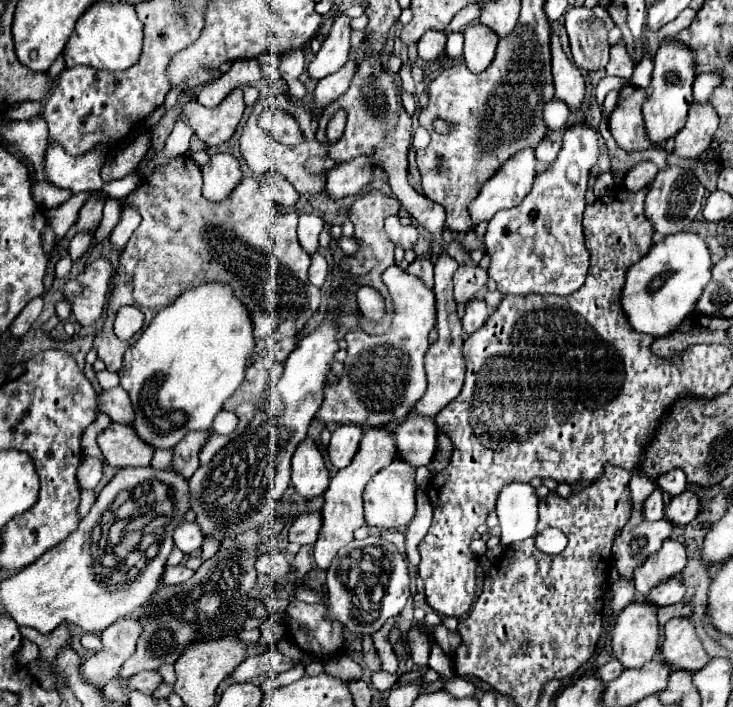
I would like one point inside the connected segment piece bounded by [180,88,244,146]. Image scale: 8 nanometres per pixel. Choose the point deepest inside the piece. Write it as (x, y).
(216, 125)

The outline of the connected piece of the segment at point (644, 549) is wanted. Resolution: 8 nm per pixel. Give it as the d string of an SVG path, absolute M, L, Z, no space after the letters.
M634 472L634 474L632 474L632 480L630 480L632 514L630 514L626 526L622 528L622 534L614 540L614 546L612 546L612 560L614 560L614 566L616 566L616 570L618 570L622 576L626 576L626 578L632 576L632 570L634 570L636 566L640 566L646 556L658 552L662 540L670 538L670 536L672 536L672 530L676 528L676 526L674 526L670 520L666 520L666 518L656 520L656 522L650 522L650 520L644 518L644 500L646 500L646 496L648 496L654 488L656 488L656 480L650 480L648 476L644 476L644 474L640 474L640 472Z

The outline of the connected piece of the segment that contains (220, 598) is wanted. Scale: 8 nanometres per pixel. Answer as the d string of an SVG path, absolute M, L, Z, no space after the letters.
M256 528L236 536L226 536L220 542L216 556L206 560L192 580L156 590L150 606L140 614L144 620L144 634L138 640L136 656L126 660L120 670L120 678L130 678L142 670L158 670L164 664L174 664L194 642L238 636L244 630L244 622L250 618L248 600L258 578L254 564L260 556L260 544L262 530Z

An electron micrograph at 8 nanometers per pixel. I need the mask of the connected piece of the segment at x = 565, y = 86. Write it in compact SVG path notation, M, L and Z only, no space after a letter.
M552 34L552 70L554 70L554 90L556 98L562 98L572 112L578 112L584 102L586 82L582 72L564 54L558 36Z

